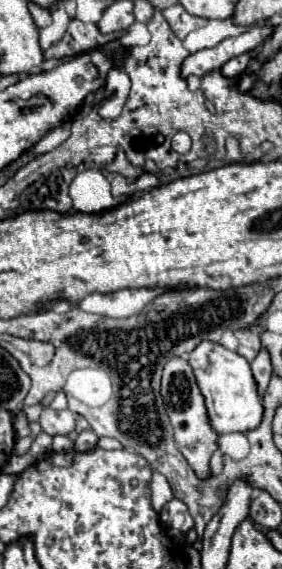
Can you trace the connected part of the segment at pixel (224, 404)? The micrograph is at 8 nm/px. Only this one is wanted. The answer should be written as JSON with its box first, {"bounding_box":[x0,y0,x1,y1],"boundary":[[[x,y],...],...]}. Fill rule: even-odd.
{"bounding_box":[187,340,263,434],"boundary":[[[203,340],[197,344],[197,348],[193,352],[187,354],[187,362],[193,366],[197,384],[201,388],[201,394],[205,396],[209,420],[219,434],[249,432],[261,424],[263,400],[259,396],[257,382],[253,378],[251,366],[243,356],[223,348],[217,342]]]}

